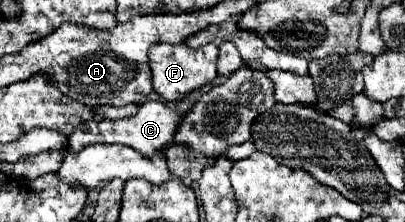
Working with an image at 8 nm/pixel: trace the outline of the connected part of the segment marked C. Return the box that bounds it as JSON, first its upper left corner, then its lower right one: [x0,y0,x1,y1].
[70,101,182,157]

